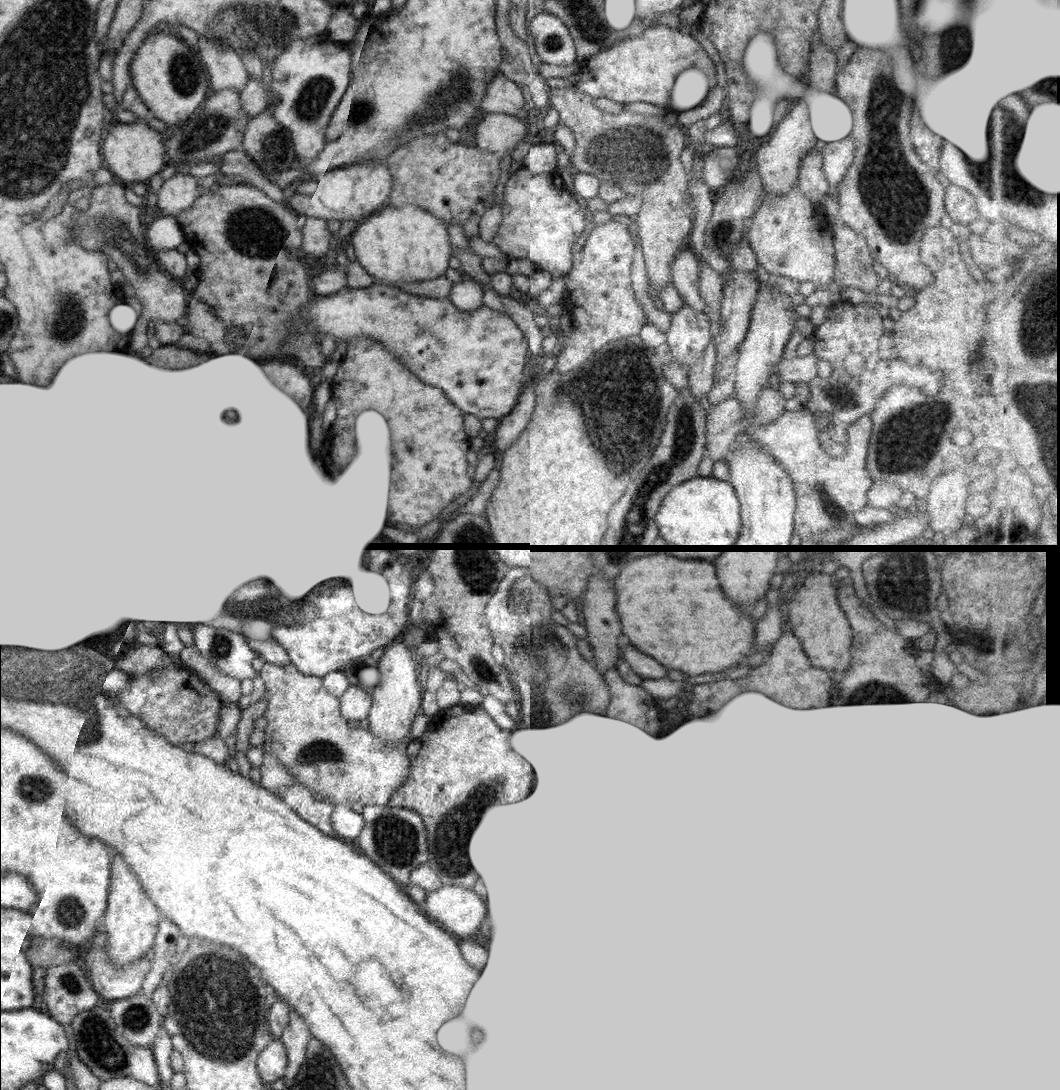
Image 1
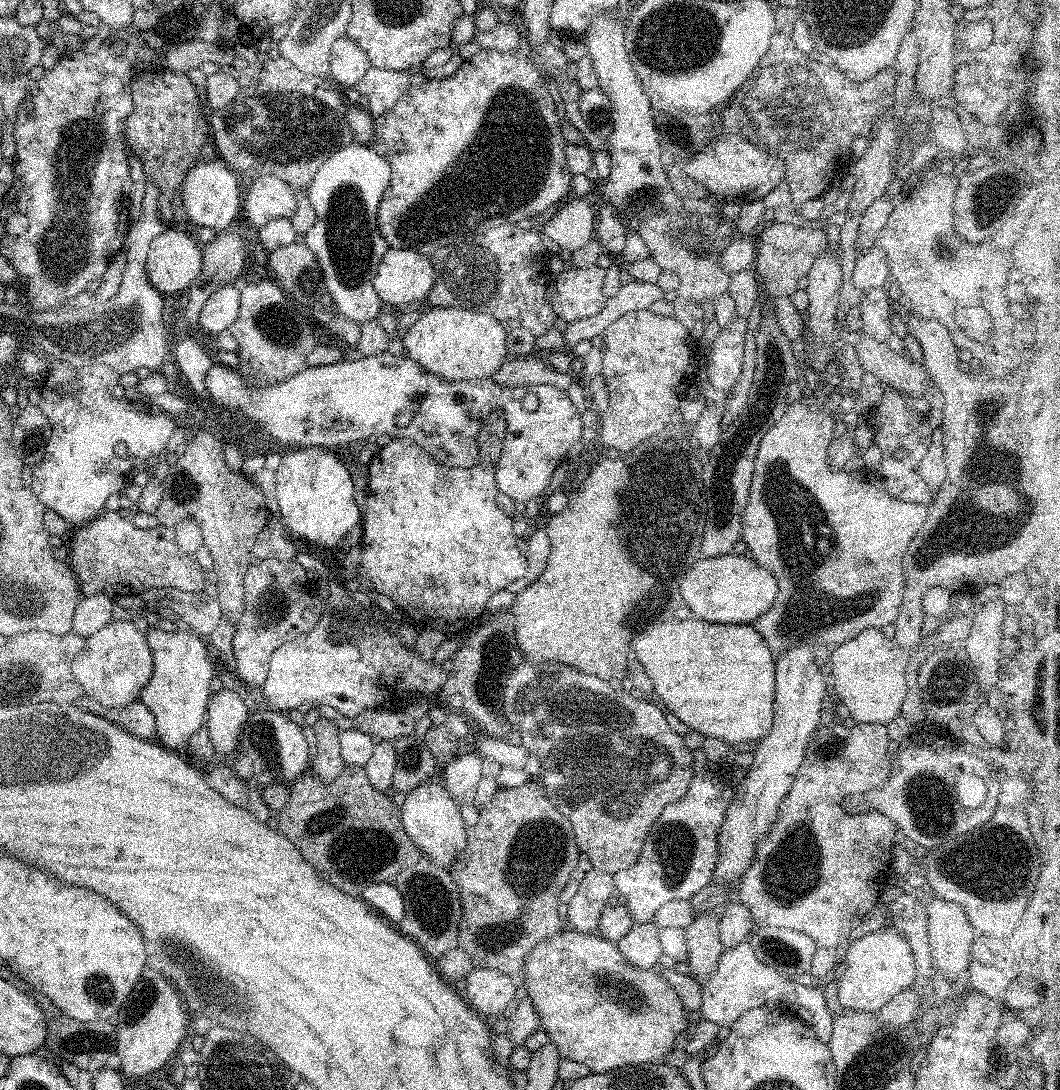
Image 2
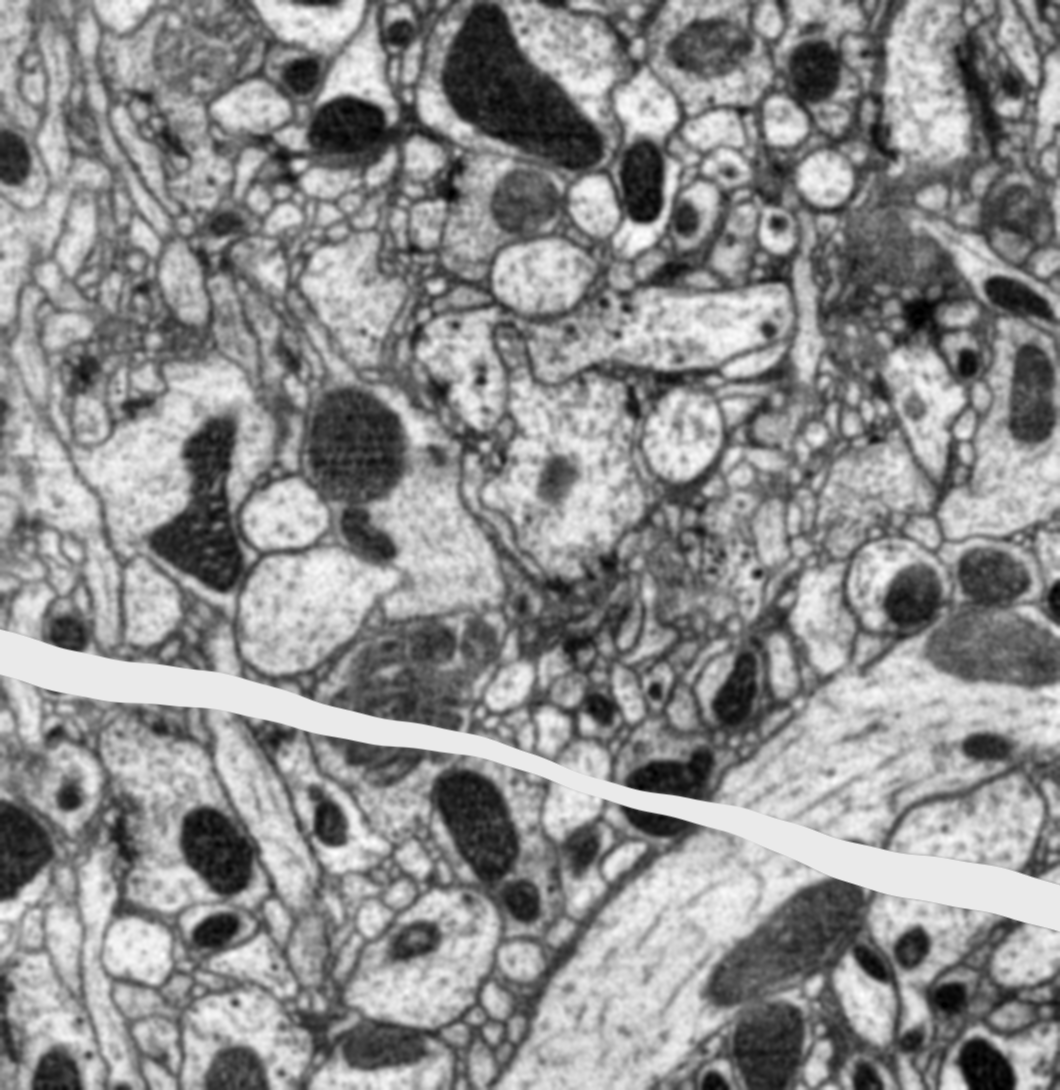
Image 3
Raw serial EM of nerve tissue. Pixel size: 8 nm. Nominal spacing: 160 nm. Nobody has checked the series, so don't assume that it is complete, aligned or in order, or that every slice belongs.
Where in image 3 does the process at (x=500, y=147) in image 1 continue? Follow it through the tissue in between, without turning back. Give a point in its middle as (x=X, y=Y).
(x=423, y=160)

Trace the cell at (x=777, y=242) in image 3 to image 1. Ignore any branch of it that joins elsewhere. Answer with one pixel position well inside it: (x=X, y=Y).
(x=180, y=193)

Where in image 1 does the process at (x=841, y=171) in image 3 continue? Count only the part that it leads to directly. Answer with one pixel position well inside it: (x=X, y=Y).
(x=135, y=152)

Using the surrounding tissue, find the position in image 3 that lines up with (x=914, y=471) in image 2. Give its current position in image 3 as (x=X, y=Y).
(x=90, y=408)

